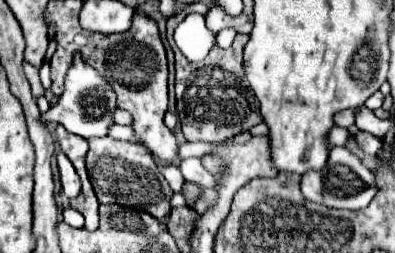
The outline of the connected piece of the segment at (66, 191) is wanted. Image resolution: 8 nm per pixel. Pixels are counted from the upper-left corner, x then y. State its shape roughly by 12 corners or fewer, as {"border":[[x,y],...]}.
{"border":[[57,153],[65,197],[77,197],[81,181],[71,161]]}

